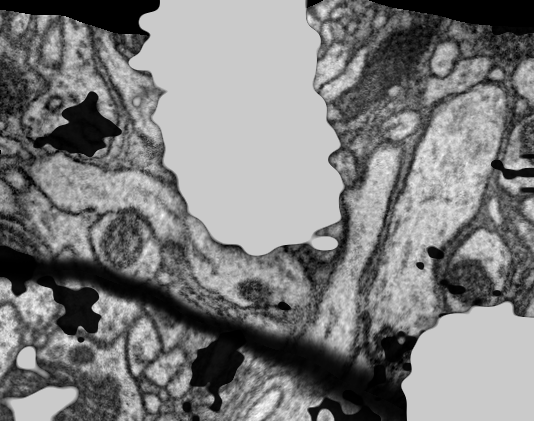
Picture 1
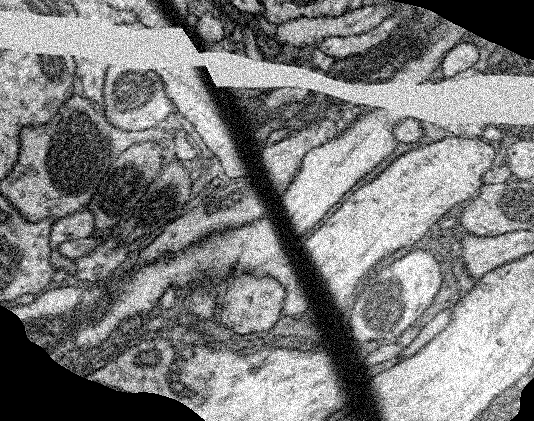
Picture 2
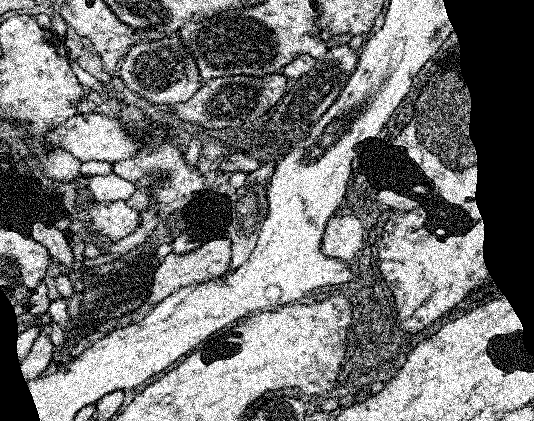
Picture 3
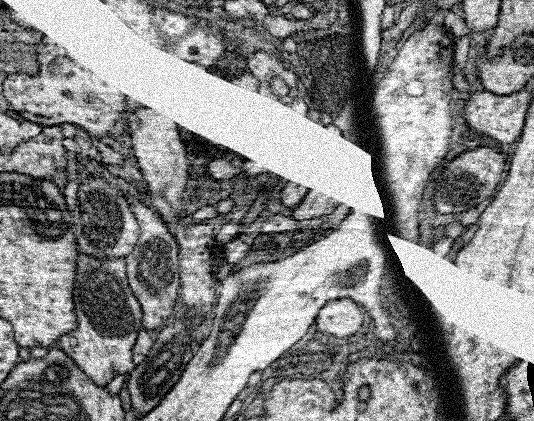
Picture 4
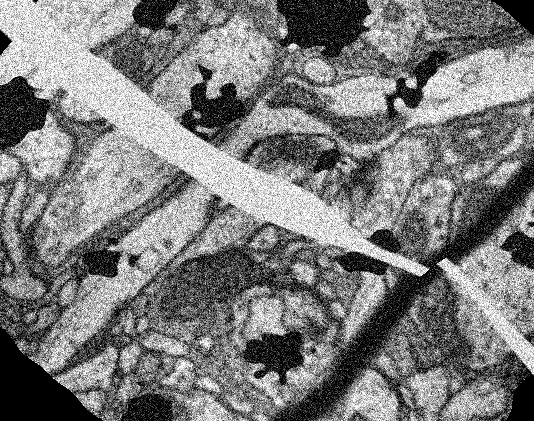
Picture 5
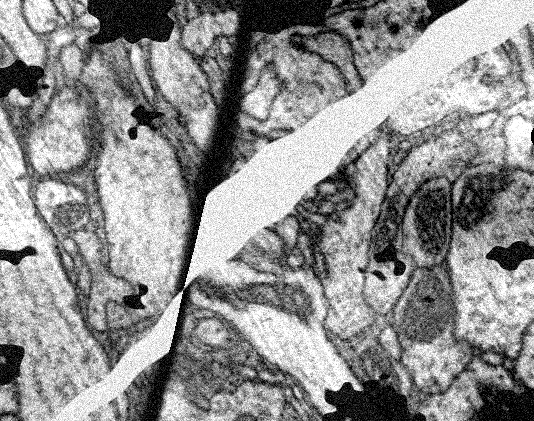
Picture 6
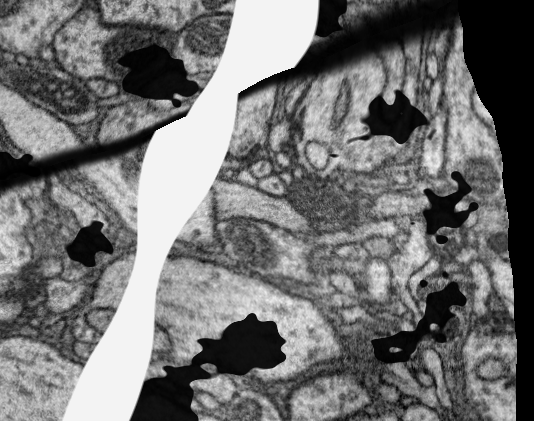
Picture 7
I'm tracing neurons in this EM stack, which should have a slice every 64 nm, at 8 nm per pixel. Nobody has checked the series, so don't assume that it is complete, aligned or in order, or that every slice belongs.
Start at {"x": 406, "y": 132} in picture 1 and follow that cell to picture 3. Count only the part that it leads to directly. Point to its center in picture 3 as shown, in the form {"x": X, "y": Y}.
{"x": 108, "y": 405}

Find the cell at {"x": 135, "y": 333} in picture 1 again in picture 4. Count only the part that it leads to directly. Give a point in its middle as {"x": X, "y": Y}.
{"x": 142, "y": 346}

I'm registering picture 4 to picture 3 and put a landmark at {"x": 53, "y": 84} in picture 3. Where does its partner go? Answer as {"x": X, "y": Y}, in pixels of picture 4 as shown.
{"x": 82, "y": 105}

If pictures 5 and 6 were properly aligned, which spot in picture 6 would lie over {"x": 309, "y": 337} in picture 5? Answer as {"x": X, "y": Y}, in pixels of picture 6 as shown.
{"x": 308, "y": 97}

